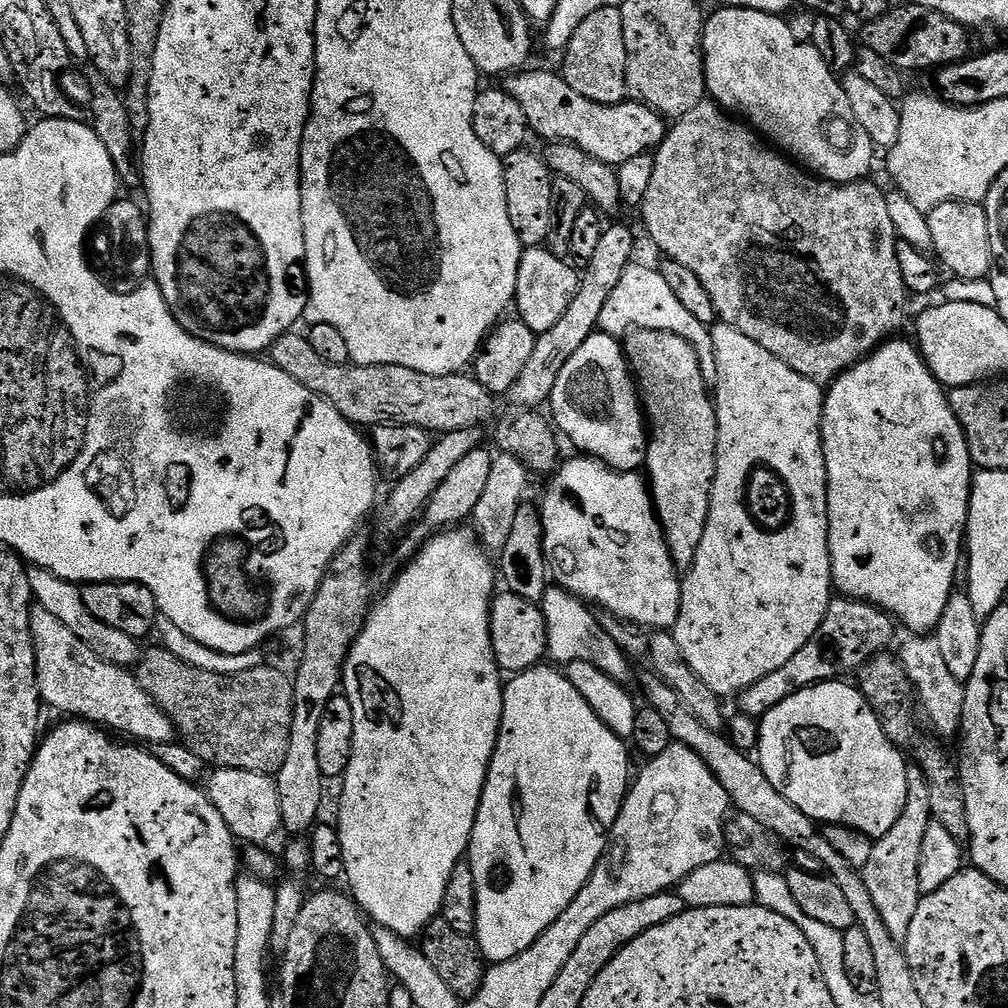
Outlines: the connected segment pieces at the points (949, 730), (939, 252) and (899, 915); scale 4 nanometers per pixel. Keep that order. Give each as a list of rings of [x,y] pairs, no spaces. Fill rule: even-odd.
[[[916,634],[908,639],[912,640],[905,642],[904,649],[898,652],[898,659],[904,665],[908,680],[918,697],[923,719],[932,723],[931,731],[937,737],[955,737],[959,733],[964,713],[964,684],[958,678],[954,678],[954,674],[950,674],[946,661],[938,651],[936,639],[928,634]]]
[[[942,202],[927,213],[935,259],[958,280],[982,280],[994,267],[990,246],[990,222],[983,204]]]
[[[909,767],[906,806],[902,806],[898,822],[894,822],[894,826],[890,826],[890,830],[873,843],[870,862],[866,862],[862,869],[866,890],[870,890],[870,898],[874,898],[874,906],[878,906],[882,922],[886,922],[886,930],[901,942],[906,934],[910,934],[910,921],[918,910],[922,895],[918,884],[918,862],[922,862],[922,838],[926,838],[926,826],[931,823],[928,780],[921,768]]]

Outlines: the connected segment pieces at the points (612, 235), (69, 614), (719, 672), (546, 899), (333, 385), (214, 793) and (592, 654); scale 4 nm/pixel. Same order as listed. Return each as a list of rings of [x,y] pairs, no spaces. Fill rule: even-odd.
[[[609,223],[605,227],[594,258],[590,258],[590,262],[582,270],[580,289],[578,294],[574,294],[574,302],[570,302],[566,314],[558,318],[558,326],[537,335],[534,354],[527,360],[518,382],[514,382],[510,399],[517,404],[517,409],[536,410],[551,401],[558,374],[562,374],[566,362],[570,362],[570,357],[580,349],[582,342],[586,342],[586,338],[590,338],[599,329],[606,298],[610,298],[610,294],[614,294],[614,286],[622,282],[622,274],[626,274],[629,264],[633,263],[632,251],[635,248],[636,240],[626,225]]]
[[[35,566],[28,568],[28,577],[33,601],[39,607],[50,610],[54,618],[59,618],[72,633],[78,634],[78,638],[82,638],[82,642],[86,642],[86,646],[90,646],[90,650],[98,654],[98,658],[129,670],[135,669],[140,663],[141,645],[134,638],[130,638],[130,634],[122,634],[122,630],[114,630],[114,626],[106,626],[106,622],[98,622],[98,618],[90,614],[86,602],[82,602],[81,585],[71,584],[68,580],[58,578],[58,574]]]
[[[723,322],[711,325],[712,341],[714,342],[714,366],[716,367],[716,378],[714,381],[714,403],[716,406],[716,417],[718,418],[718,446],[716,447],[716,469],[714,470],[714,486],[710,494],[710,510],[706,518],[706,530],[702,530],[702,542],[698,545],[698,554],[694,554],[694,562],[691,568],[687,569],[683,577],[681,590],[682,602],[678,610],[676,625],[670,631],[674,639],[678,642],[686,662],[690,662],[690,670],[714,690],[721,698],[728,696],[735,697],[744,692],[754,682],[766,678],[766,674],[774,674],[778,666],[783,666],[785,662],[790,662],[802,646],[822,626],[822,622],[828,613],[828,607],[832,605],[834,599],[834,585],[832,582],[832,563],[830,562],[830,550],[828,549],[828,475],[826,474],[826,458],[822,450],[822,414],[824,413],[824,394],[825,389],[821,385],[815,384],[810,378],[798,374],[798,370],[790,370],[786,362],[774,358],[770,350],[758,346],[758,342],[746,338],[742,330],[734,330],[734,326]],[[762,462],[779,479],[792,484],[792,492],[796,492],[796,524],[784,532],[784,536],[760,536],[752,524],[748,524],[748,516],[744,516],[744,508],[740,508],[741,485],[744,484],[745,472],[751,468],[752,463]]]
[[[537,666],[525,672],[515,673],[505,683],[500,737],[488,767],[488,777],[480,795],[474,830],[466,853],[466,862],[474,870],[474,886],[476,887],[475,938],[480,946],[480,951],[484,954],[485,961],[492,964],[501,964],[518,954],[522,954],[522,950],[530,947],[560,917],[562,910],[566,910],[566,906],[570,906],[570,902],[574,902],[578,890],[582,890],[582,886],[586,886],[590,874],[596,869],[604,853],[608,851],[612,827],[618,818],[621,806],[624,805],[624,797],[627,796],[630,787],[630,772],[628,776],[629,745],[627,743],[624,745],[620,741],[619,731],[616,728],[606,726],[606,722],[602,722],[602,718],[598,718],[598,714],[594,714],[594,710],[586,702],[586,698],[582,698],[582,694],[578,694],[578,690],[574,690],[574,686],[563,671],[552,666],[544,667]]]
[[[293,330],[282,334],[270,349],[270,362],[302,382],[308,390],[331,402],[339,413],[359,428],[382,424],[418,426],[433,434],[444,435],[454,430],[479,427],[494,412],[495,395],[477,382],[473,375],[418,374],[406,366],[362,366],[323,362],[314,352],[307,335]]]
[[[217,768],[206,776],[206,795],[222,814],[226,826],[230,826],[237,841],[248,846],[264,846],[267,840],[281,831],[282,806],[278,802],[278,786],[275,779],[266,774],[258,774],[250,770],[234,770],[233,768]]]
[[[550,586],[539,605],[546,622],[546,656],[553,665],[567,666],[574,662],[590,662],[590,666],[602,670],[602,674],[606,674],[620,686],[624,686],[631,678],[633,661],[628,659],[618,642],[614,642],[614,638],[610,638],[610,634],[606,634],[606,630],[598,626],[597,613],[580,597],[565,588]]]

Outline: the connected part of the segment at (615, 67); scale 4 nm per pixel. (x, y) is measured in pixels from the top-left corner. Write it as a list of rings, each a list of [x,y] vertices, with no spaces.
[[[619,8],[594,10],[574,30],[570,46],[564,55],[562,75],[564,81],[582,98],[603,104],[623,104],[629,99],[626,86],[626,34],[622,34],[622,14]]]

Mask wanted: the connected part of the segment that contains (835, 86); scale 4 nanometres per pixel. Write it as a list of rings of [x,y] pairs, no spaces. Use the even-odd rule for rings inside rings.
[[[721,6],[713,16],[711,13],[704,21],[704,37],[702,38],[707,95],[715,100],[725,112],[751,125],[765,141],[771,142],[781,153],[787,154],[799,167],[807,170],[811,175],[822,180],[828,180],[832,184],[856,184],[859,180],[865,179],[869,175],[868,171],[872,168],[874,145],[870,134],[866,134],[866,130],[862,130],[858,118],[854,118],[850,102],[844,93],[844,85],[838,79],[837,73],[832,72],[830,66],[826,66],[826,62],[822,62],[822,54],[818,54],[816,47],[807,39],[799,40],[792,33],[791,26],[784,19],[785,17],[780,14],[727,6]]]

